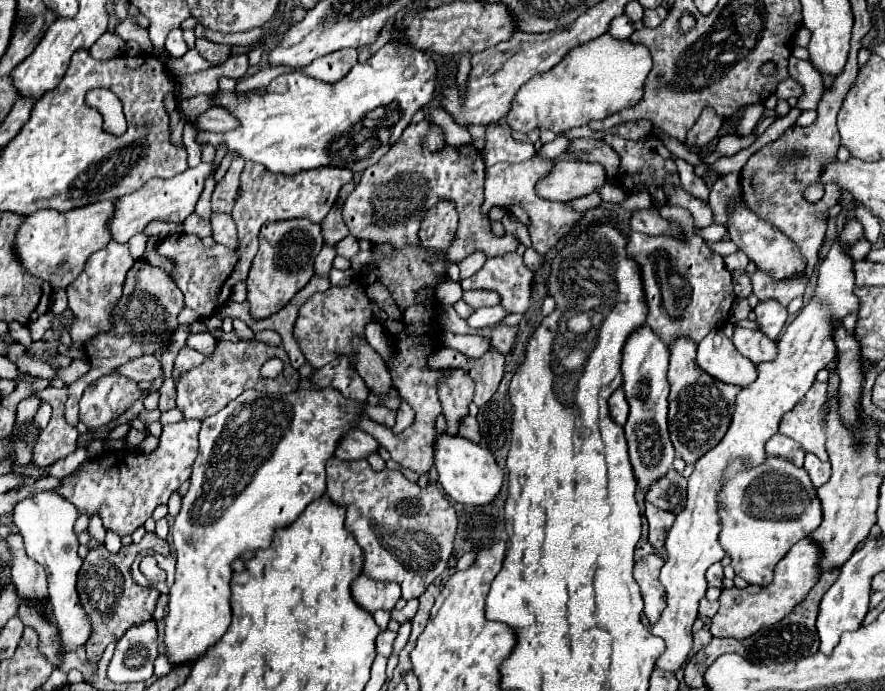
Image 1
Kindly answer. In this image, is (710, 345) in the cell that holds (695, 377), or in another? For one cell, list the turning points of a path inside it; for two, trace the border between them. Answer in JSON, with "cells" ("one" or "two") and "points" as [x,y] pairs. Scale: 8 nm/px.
{"cells":"two","points":[[697,344],[696,361],[702,371],[709,373],[712,377],[724,383],[739,385],[743,388]]}

